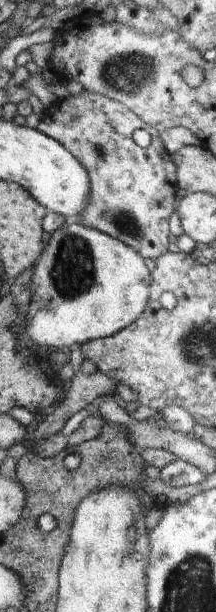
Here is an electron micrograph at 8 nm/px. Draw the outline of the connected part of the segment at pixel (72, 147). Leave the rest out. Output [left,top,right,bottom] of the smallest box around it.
[36,90,178,260]

